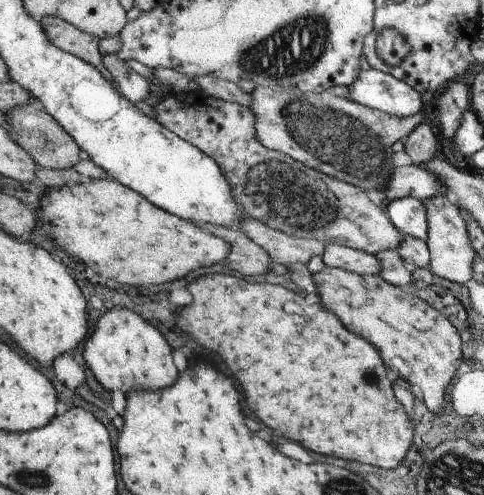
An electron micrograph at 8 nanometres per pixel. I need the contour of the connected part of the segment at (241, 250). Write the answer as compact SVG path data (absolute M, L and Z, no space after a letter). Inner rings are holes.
M200 223L199 227L227 240L231 244L230 254L227 255L224 263L230 269L242 273L242 275L262 275L270 272L269 265L272 262L268 253L259 245L256 245L247 235L244 235L237 227L221 226L216 224Z

